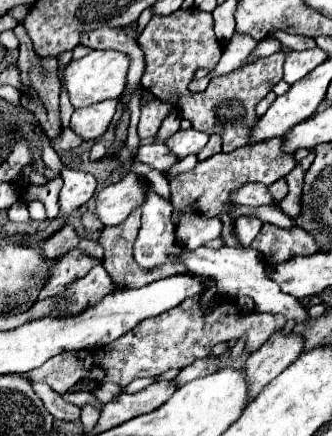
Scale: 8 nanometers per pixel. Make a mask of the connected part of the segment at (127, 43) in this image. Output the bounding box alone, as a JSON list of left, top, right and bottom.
[80,29,146,89]

